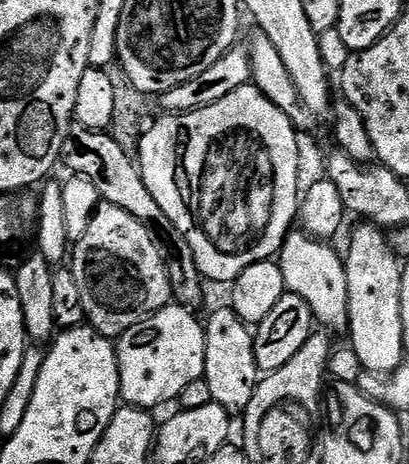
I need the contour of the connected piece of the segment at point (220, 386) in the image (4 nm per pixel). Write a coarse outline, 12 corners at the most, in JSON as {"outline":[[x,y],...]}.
{"outline":[[232,308],[205,319],[211,402],[241,415],[260,381]]}

